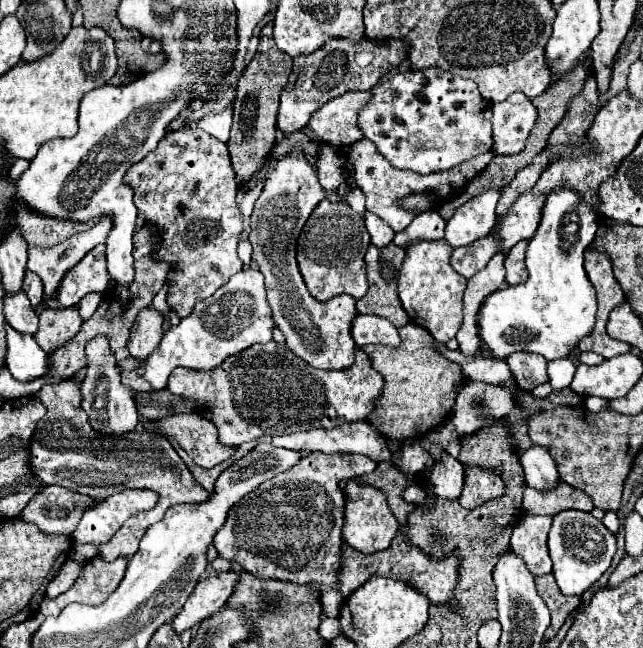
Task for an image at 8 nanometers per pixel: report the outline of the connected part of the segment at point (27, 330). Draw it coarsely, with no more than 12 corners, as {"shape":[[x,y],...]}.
{"shape":[[24,292],[4,298],[4,316],[14,330],[36,334],[38,314]]}

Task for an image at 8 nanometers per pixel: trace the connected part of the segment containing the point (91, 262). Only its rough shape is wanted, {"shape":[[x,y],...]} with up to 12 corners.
{"shape":[[104,244],[62,280],[58,302],[76,306],[90,292],[114,286]]}

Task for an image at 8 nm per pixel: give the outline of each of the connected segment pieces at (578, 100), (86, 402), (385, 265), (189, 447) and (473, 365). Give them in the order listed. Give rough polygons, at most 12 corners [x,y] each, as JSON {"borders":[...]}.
{"borders":[[[590,74],[552,130],[548,146],[578,144],[598,114]],[[108,338],[86,346],[82,408],[102,434],[138,426]],[[388,244],[366,252],[370,290],[358,314],[410,322],[396,284],[406,250]],[[200,414],[156,424],[202,468],[236,452],[220,444],[216,426]],[[434,342],[444,358],[456,362],[470,380],[486,384],[514,380],[506,362],[468,358]]]}

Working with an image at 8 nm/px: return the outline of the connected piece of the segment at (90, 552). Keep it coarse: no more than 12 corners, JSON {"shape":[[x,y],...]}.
{"shape":[[74,544],[70,558],[88,562],[96,556],[96,544]]}

